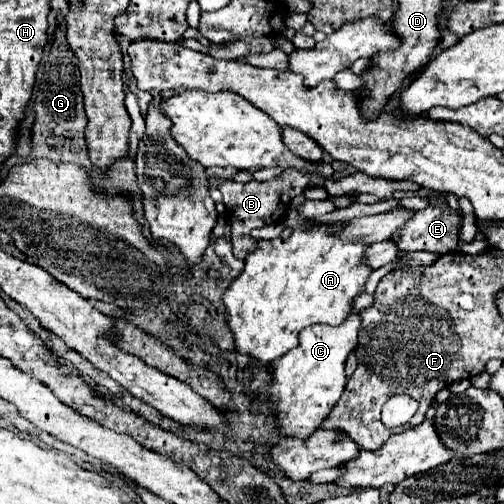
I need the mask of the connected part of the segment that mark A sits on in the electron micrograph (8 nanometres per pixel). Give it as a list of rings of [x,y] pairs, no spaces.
[[[298,219],[292,235],[288,239],[258,241],[256,251],[246,257],[242,273],[222,295],[226,305],[226,323],[234,335],[236,351],[248,355],[264,365],[280,359],[290,349],[298,347],[298,333],[314,323],[338,327],[350,313],[352,301],[364,291],[364,283],[370,277],[370,269],[364,265],[366,245],[344,243],[336,233],[342,225],[306,229],[304,219]]]

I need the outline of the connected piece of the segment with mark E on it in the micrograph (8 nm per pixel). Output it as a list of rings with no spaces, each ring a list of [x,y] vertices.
[[[426,207],[408,219],[396,235],[396,247],[402,253],[408,251],[434,251],[438,255],[446,255],[456,251],[458,247],[458,229],[460,229],[462,215],[454,209],[440,209],[440,207]]]

